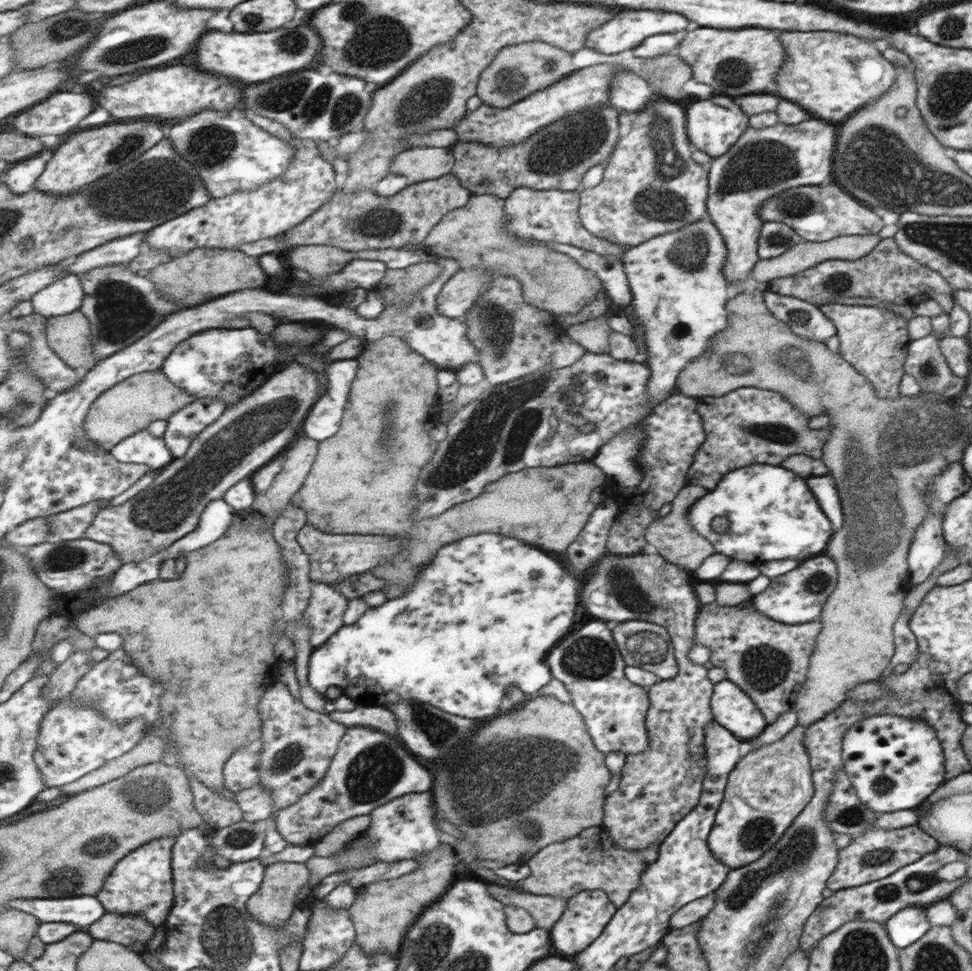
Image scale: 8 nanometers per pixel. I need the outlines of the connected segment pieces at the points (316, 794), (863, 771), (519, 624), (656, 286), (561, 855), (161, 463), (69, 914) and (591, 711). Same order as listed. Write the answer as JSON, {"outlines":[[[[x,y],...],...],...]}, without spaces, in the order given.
{"outlines":[[[[351,727],[327,777],[298,803],[278,812],[279,831],[292,844],[314,845],[348,819],[370,815],[375,808],[400,796],[430,790],[432,775],[404,750],[397,736],[370,727]]],[[[895,714],[869,716],[852,726],[844,739],[843,770],[860,802],[878,813],[923,808],[924,800],[947,780],[936,734],[922,719]]],[[[478,534],[457,540],[443,546],[439,552],[423,568],[423,572],[416,576],[415,582],[402,597],[387,600],[382,606],[369,608],[367,612],[354,624],[346,625],[340,632],[337,632],[325,645],[315,648],[311,654],[309,663],[310,685],[322,695],[326,696],[332,687],[342,687],[345,694],[349,696],[352,706],[384,706],[394,704],[406,698],[414,698],[418,702],[428,702],[448,714],[454,714],[464,718],[485,720],[498,714],[504,690],[510,687],[518,687],[522,692],[534,696],[542,686],[546,686],[552,676],[548,672],[548,666],[538,666],[546,654],[548,648],[552,648],[570,628],[572,616],[578,604],[578,582],[560,566],[556,558],[550,554],[532,548],[528,544],[522,544],[514,538],[502,538],[496,534]]],[[[709,217],[628,248],[622,256],[632,293],[630,305],[641,322],[640,326],[633,325],[633,332],[639,327],[644,330],[648,348],[648,360],[640,360],[651,369],[647,390],[654,403],[649,404],[649,410],[667,398],[684,366],[708,348],[716,332],[728,326],[728,284],[724,274],[728,256],[724,236]]],[[[604,826],[590,827],[578,836],[541,848],[532,860],[526,862],[531,873],[528,878],[518,882],[518,890],[566,900],[582,891],[603,890],[613,902],[622,906],[642,882],[642,874],[658,858],[659,847],[660,844],[654,843],[645,849],[623,849],[620,843],[613,843],[612,836]]],[[[149,429],[123,440],[110,454],[127,465],[150,465],[154,472],[164,470],[176,460],[165,437],[158,438]]],[[[78,896],[78,898],[34,898],[34,900],[12,900],[9,907],[26,910],[36,915],[43,923],[67,922],[80,928],[90,928],[107,912],[104,903],[96,896]]],[[[588,622],[574,629],[547,658],[555,677],[565,684],[572,704],[583,713],[587,731],[600,752],[623,752],[626,756],[648,748],[647,711],[651,708],[650,689],[633,683],[626,675],[626,661],[615,643],[610,622]]]]}

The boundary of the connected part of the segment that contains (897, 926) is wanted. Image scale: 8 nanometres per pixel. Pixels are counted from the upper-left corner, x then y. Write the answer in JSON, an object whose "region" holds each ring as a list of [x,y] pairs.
{"region":[[[918,905],[903,908],[898,914],[891,916],[885,924],[892,944],[900,949],[910,947],[923,938],[930,927],[925,907]]]}

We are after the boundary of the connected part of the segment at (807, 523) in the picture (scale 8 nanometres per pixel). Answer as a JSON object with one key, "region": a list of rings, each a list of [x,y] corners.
{"region":[[[752,465],[728,473],[716,488],[692,503],[686,518],[696,532],[714,545],[716,553],[756,564],[768,564],[768,560],[786,558],[804,561],[826,550],[832,536],[830,520],[820,510],[806,479],[780,465]]]}

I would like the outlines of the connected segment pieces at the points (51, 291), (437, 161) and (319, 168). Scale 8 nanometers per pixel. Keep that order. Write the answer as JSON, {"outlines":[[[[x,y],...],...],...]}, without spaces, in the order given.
{"outlines":[[[[70,274],[34,296],[34,312],[50,318],[80,311],[85,303],[84,287],[81,276]]],[[[410,147],[395,156],[390,173],[407,176],[414,183],[434,180],[451,172],[454,159],[451,148]]],[[[248,112],[247,118],[297,148],[291,167],[279,179],[259,189],[235,192],[224,198],[212,199],[206,206],[195,208],[185,215],[173,218],[169,223],[154,228],[149,231],[147,250],[170,251],[171,258],[167,258],[166,261],[170,262],[194,248],[232,249],[248,242],[258,242],[271,236],[274,238],[306,222],[329,203],[336,191],[343,188],[343,179],[334,170],[334,165],[324,158],[315,140],[296,138],[286,125],[260,116],[256,112]]]]}

